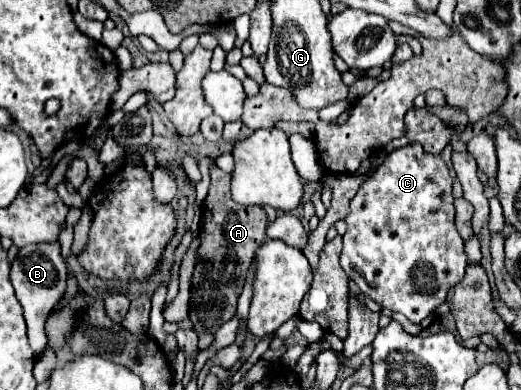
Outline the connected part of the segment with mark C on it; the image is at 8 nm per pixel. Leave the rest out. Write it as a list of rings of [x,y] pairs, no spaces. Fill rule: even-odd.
[[[408,143],[384,159],[350,201],[340,263],[364,295],[372,297],[380,307],[406,315],[412,323],[420,323],[446,301],[450,287],[464,277],[468,261],[464,241],[454,227],[452,177],[440,155],[426,153],[420,143]]]

